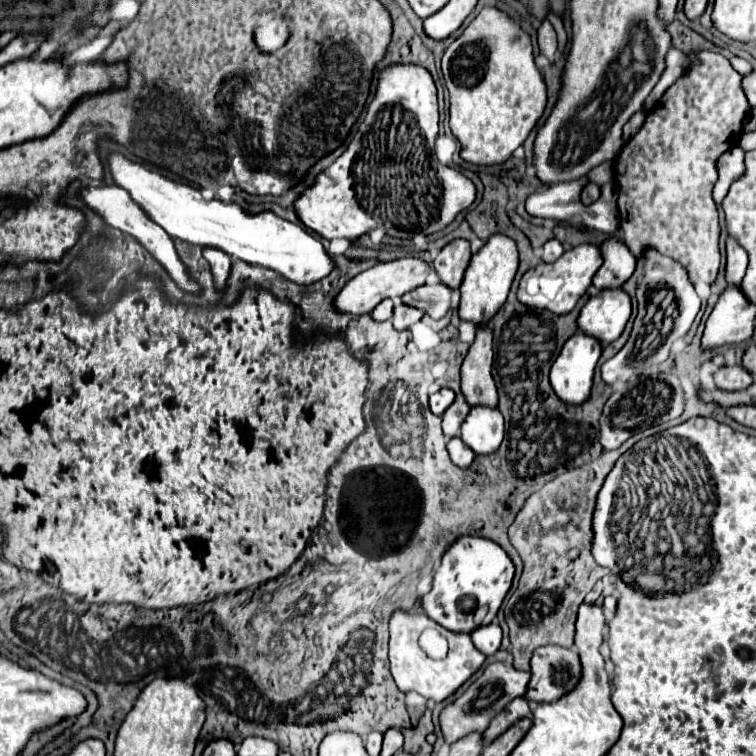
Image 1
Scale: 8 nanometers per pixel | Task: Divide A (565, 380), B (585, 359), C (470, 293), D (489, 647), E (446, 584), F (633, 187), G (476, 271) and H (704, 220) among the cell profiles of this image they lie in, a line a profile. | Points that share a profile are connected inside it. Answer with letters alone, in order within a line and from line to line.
A B
C G
D
E
F H

